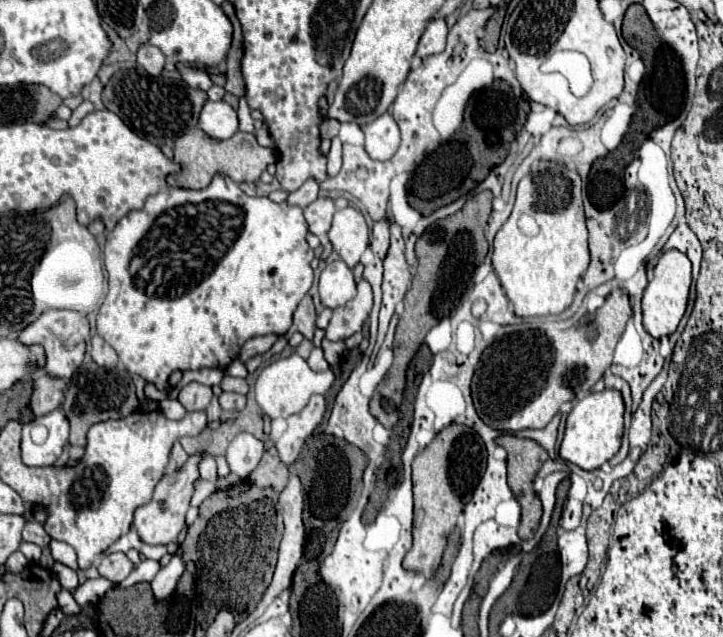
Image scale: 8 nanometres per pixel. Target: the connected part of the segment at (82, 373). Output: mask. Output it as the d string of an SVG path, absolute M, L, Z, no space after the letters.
M90 357L82 363L82 367L72 375L66 391L66 399L62 403L64 413L70 419L70 445L86 445L86 433L92 423L100 423L106 419L120 419L128 417L128 413L136 411L140 401L136 397L136 387L130 381L130 373L124 369L122 363L116 367L100 367Z

